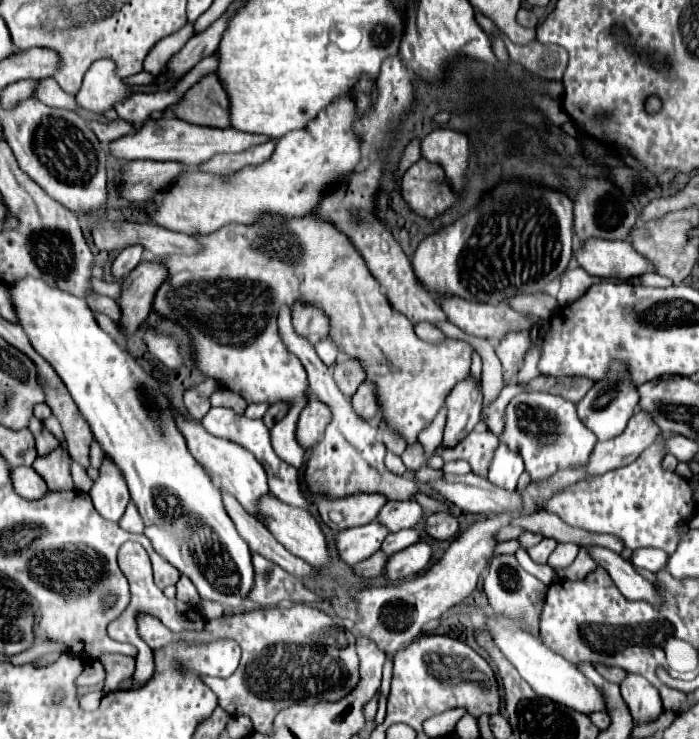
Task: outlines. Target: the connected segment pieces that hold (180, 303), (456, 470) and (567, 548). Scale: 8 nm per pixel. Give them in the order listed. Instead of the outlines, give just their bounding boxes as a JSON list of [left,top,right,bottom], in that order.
[[152,214,472,468],[444,460,470,474],[548,544,578,570]]

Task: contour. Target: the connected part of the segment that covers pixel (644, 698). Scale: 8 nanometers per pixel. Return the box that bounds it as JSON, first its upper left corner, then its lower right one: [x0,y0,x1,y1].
[620,674,662,722]

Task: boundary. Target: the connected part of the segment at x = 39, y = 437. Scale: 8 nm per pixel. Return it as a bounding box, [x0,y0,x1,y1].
[30,418,60,456]

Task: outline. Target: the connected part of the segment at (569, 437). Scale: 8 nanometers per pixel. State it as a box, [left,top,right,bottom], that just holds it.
[498,392,596,484]

